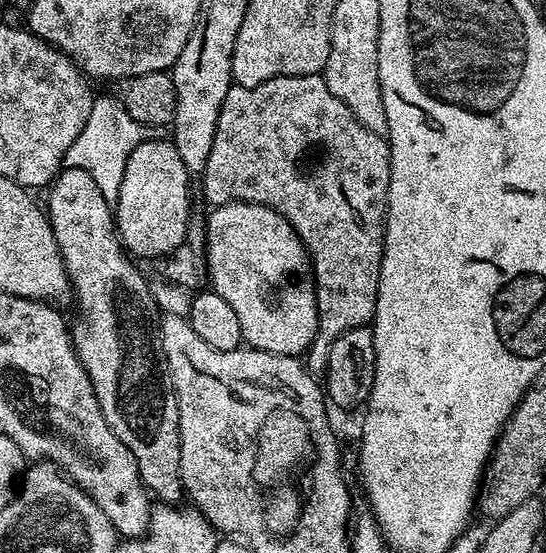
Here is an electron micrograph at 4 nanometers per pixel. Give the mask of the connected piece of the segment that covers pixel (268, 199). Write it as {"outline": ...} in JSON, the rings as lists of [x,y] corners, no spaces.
{"outline":[[[302,74],[301,77],[276,77],[268,82],[262,83],[256,87],[244,87],[233,84],[231,89],[226,91],[226,99],[222,99],[222,111],[218,115],[218,127],[214,131],[214,147],[210,147],[210,159],[206,159],[206,167],[202,174],[204,180],[204,197],[209,201],[209,206],[215,207],[225,205],[231,201],[249,201],[250,203],[258,203],[270,207],[274,211],[278,211],[290,223],[290,227],[294,227],[294,231],[298,235],[298,239],[302,239],[304,250],[308,253],[308,260],[312,270],[313,278],[316,282],[316,306],[318,307],[318,331],[316,338],[312,340],[312,346],[308,348],[306,354],[306,365],[313,374],[320,375],[328,368],[328,356],[330,355],[330,347],[334,343],[334,339],[338,339],[346,331],[358,329],[367,326],[372,318],[376,316],[376,296],[378,295],[378,279],[380,278],[380,268],[382,267],[382,255],[384,254],[384,223],[388,215],[388,188],[390,187],[390,159],[392,151],[388,148],[385,138],[374,135],[374,131],[370,131],[366,127],[362,127],[362,123],[358,123],[358,119],[354,119],[354,111],[350,111],[350,107],[346,107],[346,103],[342,103],[342,99],[338,99],[338,95],[334,95],[330,91],[330,87],[326,87],[323,76],[317,74]]]}

